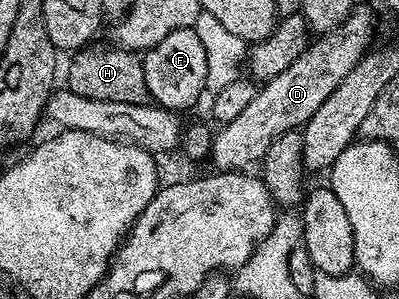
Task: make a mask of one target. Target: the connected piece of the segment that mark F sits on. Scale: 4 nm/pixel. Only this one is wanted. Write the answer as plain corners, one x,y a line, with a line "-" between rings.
177,28
172,30
172,34
168,34
168,38
162,39
160,42
156,42
156,46
146,49
144,55
142,56
142,65
144,66
144,82
148,84
148,94
150,95
150,100
157,104
159,108
169,108
172,112
177,112
179,114
185,113
185,108
190,108
194,103
197,102
201,96
204,96
206,92
205,78
207,77
207,57
204,55
203,43
194,33
193,28

